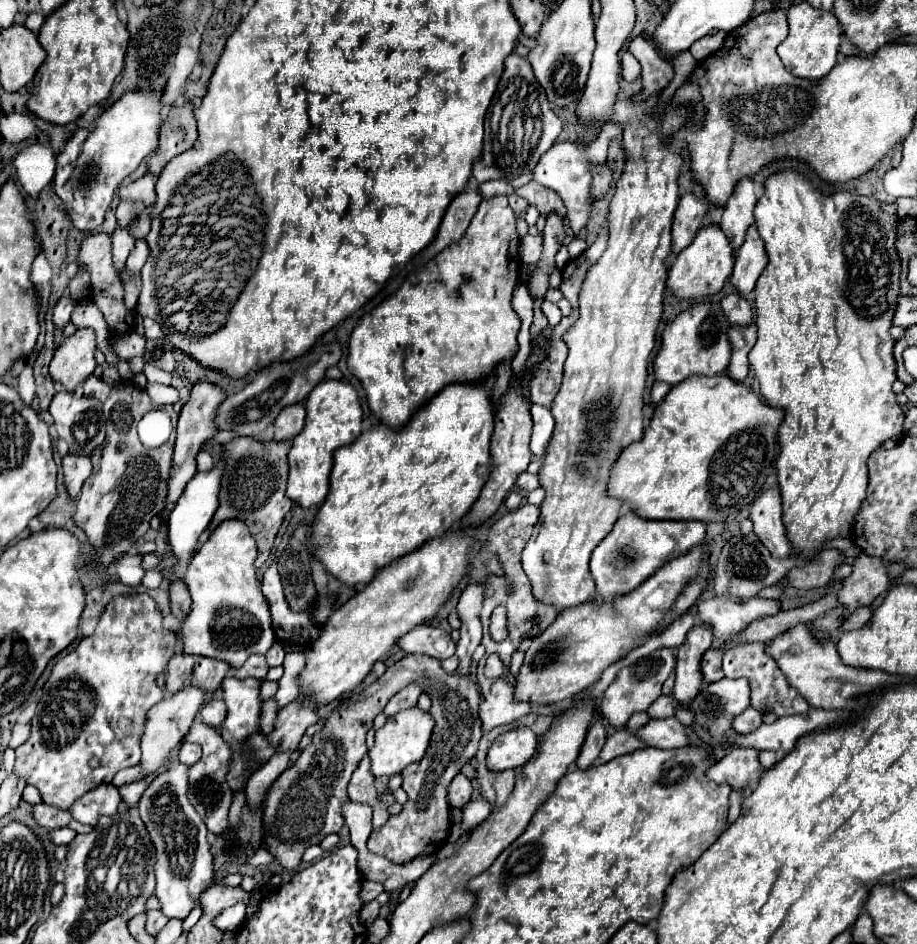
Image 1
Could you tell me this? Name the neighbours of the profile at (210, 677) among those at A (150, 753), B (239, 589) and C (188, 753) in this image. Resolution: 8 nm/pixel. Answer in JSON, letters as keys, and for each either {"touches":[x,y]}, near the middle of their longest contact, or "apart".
{"A":{"touches":[199,688]},"B":{"touches":[216,658]},"C":"apart"}

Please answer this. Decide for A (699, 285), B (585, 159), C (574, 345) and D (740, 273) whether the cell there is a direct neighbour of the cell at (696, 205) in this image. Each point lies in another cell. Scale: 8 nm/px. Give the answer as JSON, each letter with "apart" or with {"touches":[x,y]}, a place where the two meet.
{"A":{"touches":[687,245]},"B":"apart","C":{"touches":[671,229]},"D":"apart"}

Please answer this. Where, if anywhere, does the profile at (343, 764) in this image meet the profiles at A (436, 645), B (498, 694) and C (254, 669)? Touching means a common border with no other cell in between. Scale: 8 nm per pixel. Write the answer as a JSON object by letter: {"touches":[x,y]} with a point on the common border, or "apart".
{"A":{"touches":[423,653]},"B":{"touches":[479,703]},"C":"apart"}

